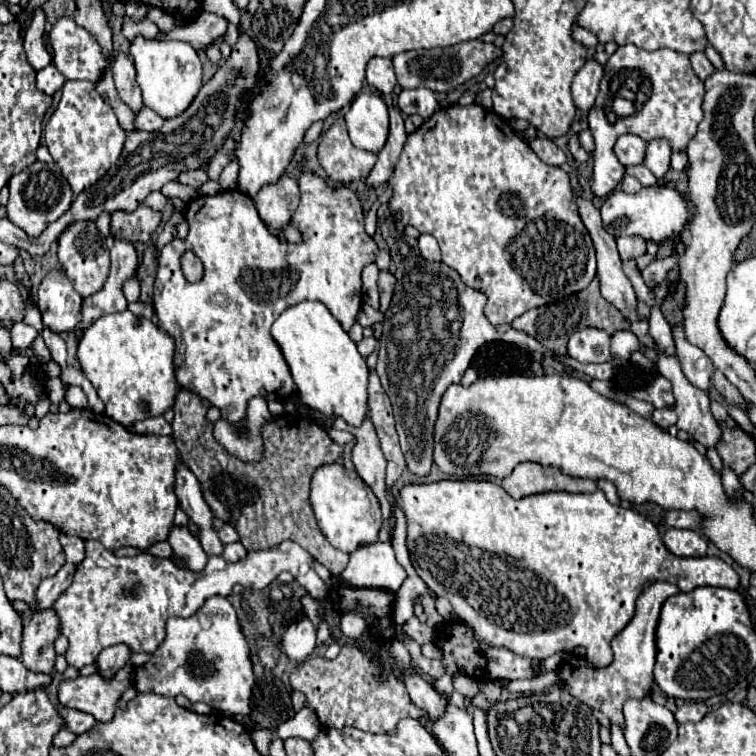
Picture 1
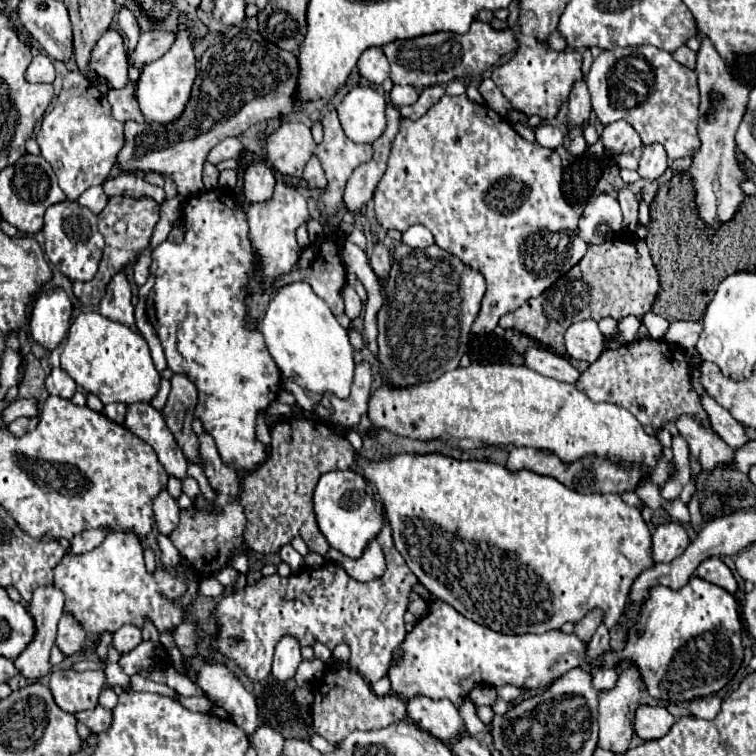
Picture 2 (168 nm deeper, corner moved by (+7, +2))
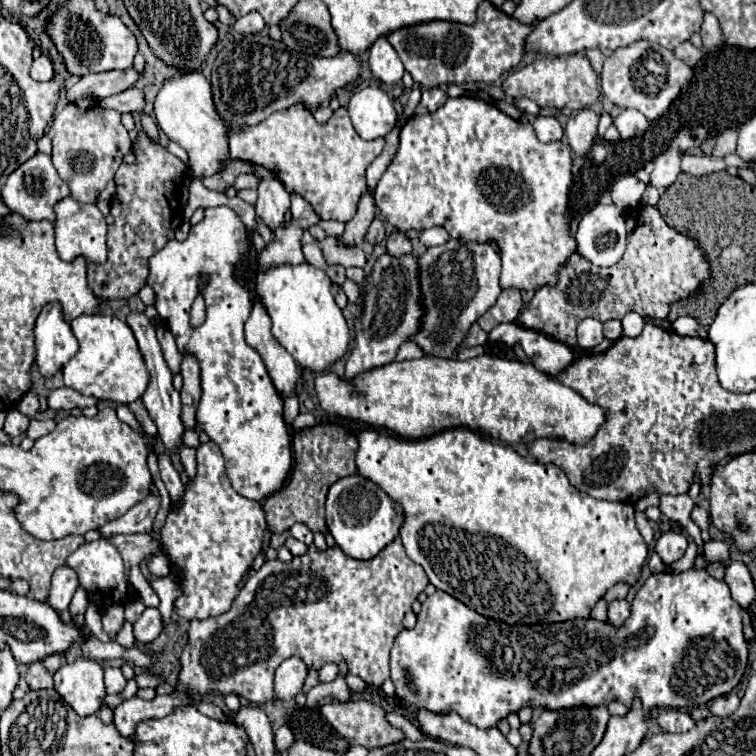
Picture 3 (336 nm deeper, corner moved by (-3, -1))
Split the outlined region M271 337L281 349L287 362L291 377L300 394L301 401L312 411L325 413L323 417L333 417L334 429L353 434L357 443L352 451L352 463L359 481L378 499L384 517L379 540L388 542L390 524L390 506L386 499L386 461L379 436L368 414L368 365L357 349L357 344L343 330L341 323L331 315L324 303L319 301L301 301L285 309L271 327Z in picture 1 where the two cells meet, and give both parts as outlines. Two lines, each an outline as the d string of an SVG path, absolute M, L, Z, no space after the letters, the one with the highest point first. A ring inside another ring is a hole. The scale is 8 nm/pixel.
M301 301L285 309L271 327L271 337L281 349L283 358L287 362L291 377L300 394L301 401L312 411L325 413L323 417L342 418L354 427L358 427L368 416L368 365L357 349L357 344L343 330L341 323L331 315L324 303L319 301Z
M366 416L363 423L354 427L349 425L345 419L340 417L334 418L330 425L334 429L341 429L353 434L357 443L352 451L352 463L355 465L355 475L359 473L359 481L364 483L369 491L378 499L380 509L384 517L384 523L379 533L379 540L388 542L389 531L391 530L390 524L390 506L386 499L386 461L379 436L373 422L370 421L370 416Z

